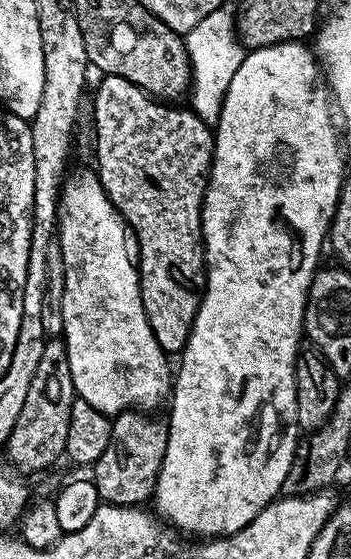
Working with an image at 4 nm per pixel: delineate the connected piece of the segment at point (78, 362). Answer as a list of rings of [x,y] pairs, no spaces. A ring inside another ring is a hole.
[[[92,169],[81,170],[78,174],[70,173],[66,177],[57,207],[55,241],[61,246],[65,265],[63,337],[67,360],[71,360],[71,380],[76,397],[91,404],[91,408],[99,408],[99,412],[110,416],[134,408],[142,412],[153,412],[156,411],[156,406],[161,406],[164,402],[166,405],[171,394],[170,359],[159,348],[145,315],[139,266],[131,253],[131,238],[127,233],[125,220],[101,187],[100,178]]]

